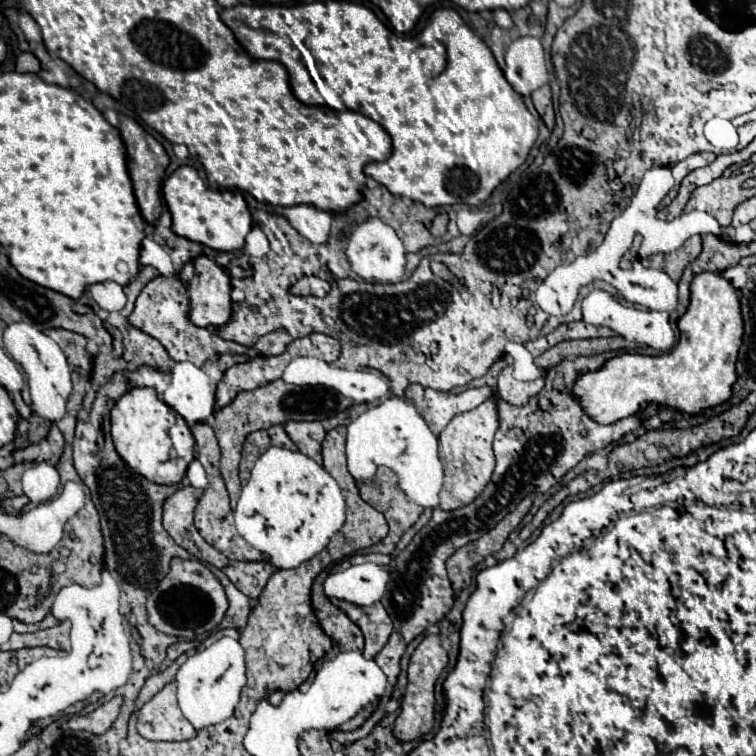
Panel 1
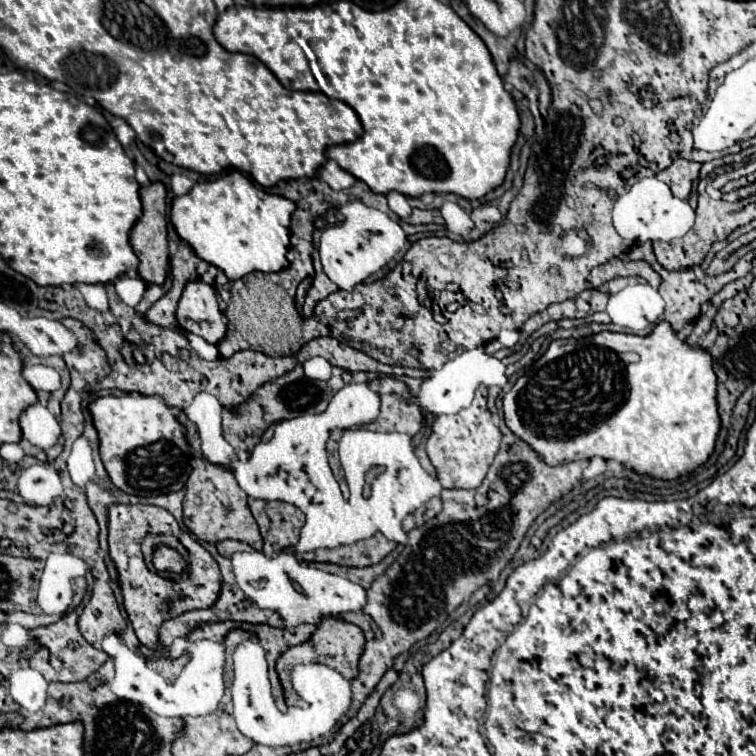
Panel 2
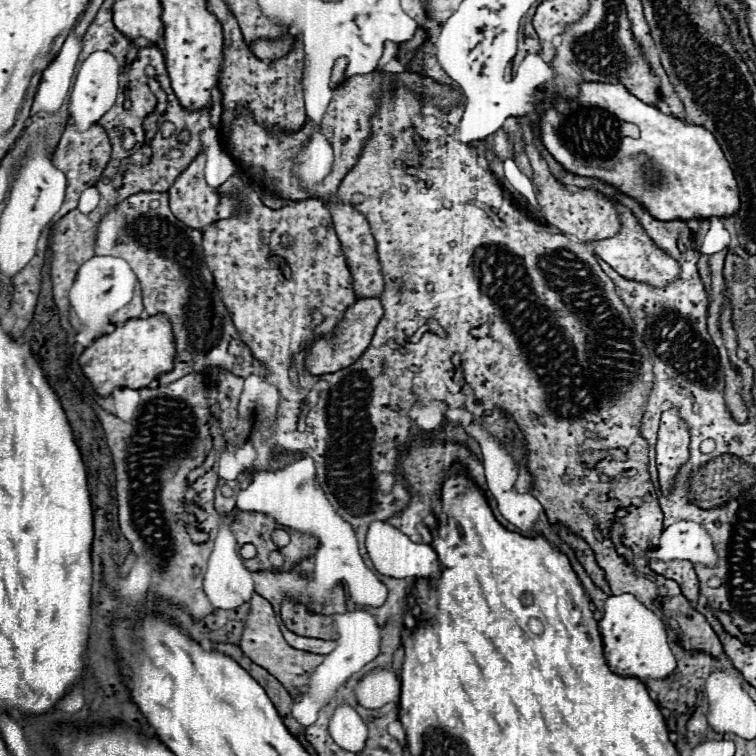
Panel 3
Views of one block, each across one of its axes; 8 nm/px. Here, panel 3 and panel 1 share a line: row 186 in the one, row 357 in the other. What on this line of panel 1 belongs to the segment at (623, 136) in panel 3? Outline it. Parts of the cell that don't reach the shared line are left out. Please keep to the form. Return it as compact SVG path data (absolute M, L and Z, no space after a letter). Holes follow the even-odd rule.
M700 272L690 284L690 306L686 314L678 320L680 340L676 348L662 356L644 356L644 354L622 354L608 360L600 370L586 372L578 378L574 386L574 396L580 400L584 410L600 424L612 424L620 418L636 414L642 406L658 404L676 408L684 414L698 414L704 408L718 406L726 402L732 394L732 384L736 382L736 358L738 348L744 336L744 320L740 310L740 292L732 286L722 272Z

